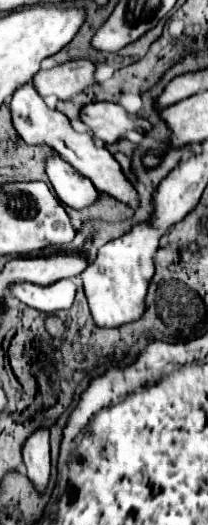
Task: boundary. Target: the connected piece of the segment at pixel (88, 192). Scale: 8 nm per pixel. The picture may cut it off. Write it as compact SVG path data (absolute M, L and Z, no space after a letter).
M58 156L46 158L46 174L56 196L70 208L84 208L98 198L98 190Z

